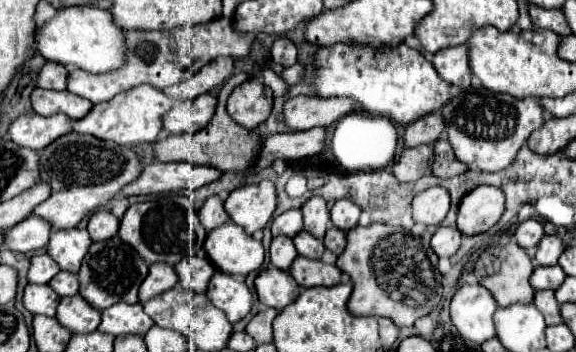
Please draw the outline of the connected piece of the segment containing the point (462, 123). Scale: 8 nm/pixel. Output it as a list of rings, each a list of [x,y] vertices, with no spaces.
[[[465,88],[465,90],[453,92],[453,98],[441,108],[441,116],[443,116],[447,140],[453,146],[455,158],[467,164],[471,170],[481,170],[481,172],[499,172],[507,168],[513,162],[513,156],[517,154],[517,150],[527,142],[529,134],[545,122],[545,110],[541,108],[537,98],[519,100],[515,96],[497,94],[485,88]]]

